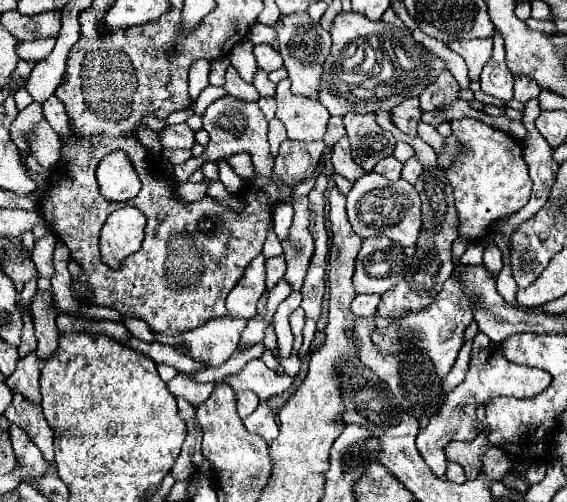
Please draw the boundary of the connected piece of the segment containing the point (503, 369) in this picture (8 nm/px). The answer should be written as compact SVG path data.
M491 344L489 348L473 356L467 378L447 396L439 414L435 414L429 420L427 434L439 434L439 438L449 438L449 440L473 440L475 438L473 422L477 422L475 416L477 404L485 404L487 398L493 396L531 398L541 394L549 384L551 384L551 376L547 372L529 366L515 366L503 358L503 352L499 352L499 344Z

